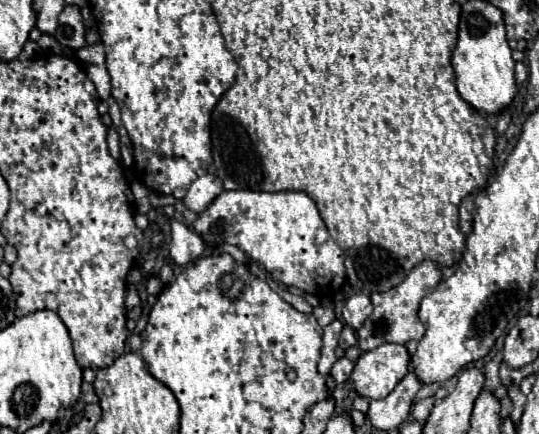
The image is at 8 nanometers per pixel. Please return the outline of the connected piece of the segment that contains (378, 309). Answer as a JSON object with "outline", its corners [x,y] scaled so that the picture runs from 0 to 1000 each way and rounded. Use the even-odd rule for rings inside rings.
{"outline":[[[781,604],[777,613],[770,613],[763,622],[763,631],[733,664],[718,668],[718,673],[699,673],[688,677],[688,696],[692,696],[692,724],[673,742],[673,751],[662,760],[662,783],[666,783],[666,802],[673,811],[696,806],[699,797],[714,793],[714,788],[733,788],[733,793],[755,793],[759,783],[781,783],[788,770],[788,756],[781,751],[774,719],[777,719],[777,696],[788,677],[800,677],[807,668],[807,659],[818,645],[818,627],[814,613],[807,604]]]}

